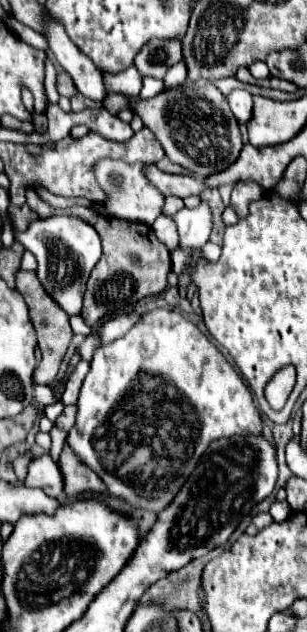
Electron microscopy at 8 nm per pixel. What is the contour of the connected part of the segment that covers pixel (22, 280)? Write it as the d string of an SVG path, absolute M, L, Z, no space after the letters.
M18 271L16 273L16 289L20 291L20 295L24 297L24 301L28 305L30 321L32 321L32 325L36 329L36 335L38 335L38 347L42 349L42 361L38 363L32 381L36 385L52 385L52 381L58 375L62 357L66 355L70 339L72 339L72 329L70 329L68 317L66 317L66 313L62 313L62 309L58 309L58 305L54 305L54 301L50 301L50 297L46 297L46 293L44 293L44 289L42 289L36 273Z

